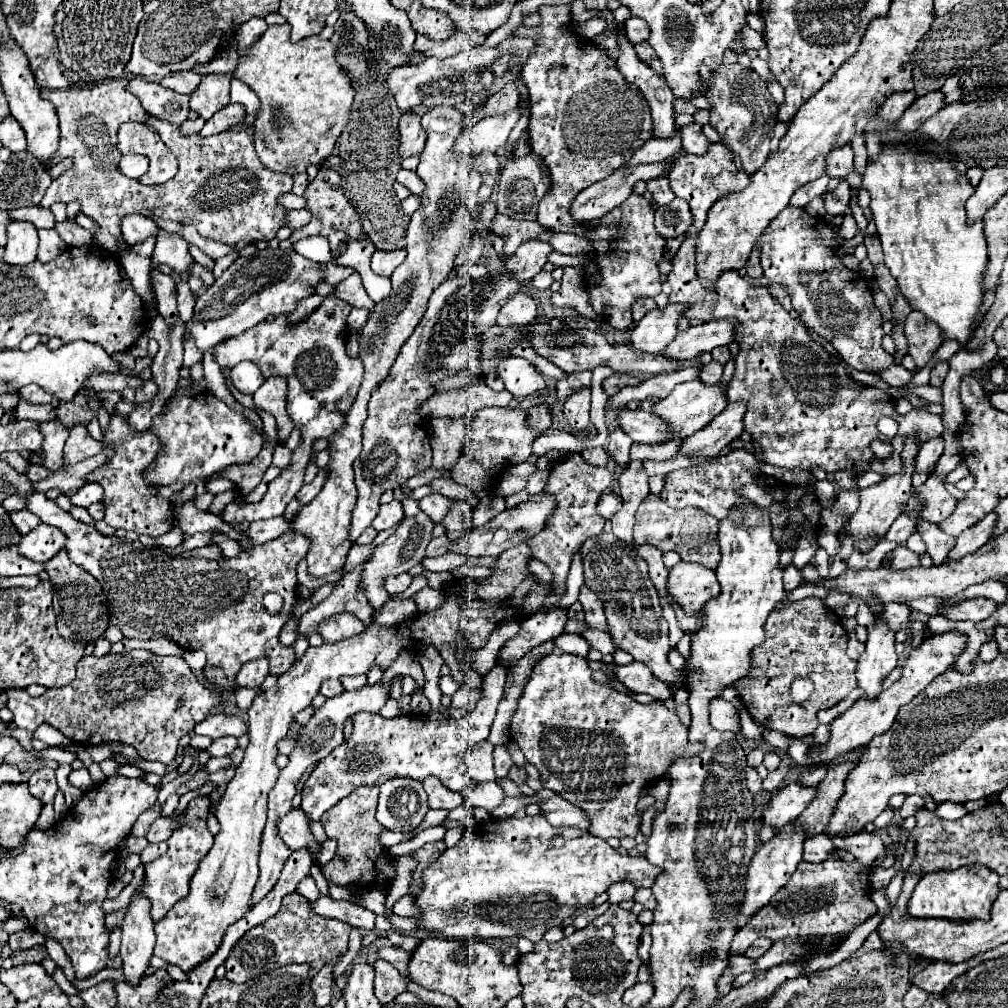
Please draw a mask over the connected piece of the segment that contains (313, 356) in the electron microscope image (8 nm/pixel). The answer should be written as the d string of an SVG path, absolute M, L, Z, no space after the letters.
M334 293L326 295L320 303L320 307L308 315L308 319L300 321L300 323L290 323L288 315L282 317L274 317L272 321L262 321L252 329L246 329L246 333L240 333L238 337L216 345L214 347L214 359L222 369L232 369L234 365L238 365L238 361L252 361L260 367L262 377L284 377L288 381L288 395L286 395L286 411L290 415L290 419L294 421L294 427L300 431L300 445L292 451L292 459L290 465L284 467L280 471L280 475L268 483L268 493L264 495L264 499L260 503L248 503L248 505L238 505L238 503L228 503L224 509L224 521L226 523L236 523L236 521L258 521L258 519L268 519L268 517L276 517L282 515L286 505L294 499L294 495L298 493L298 489L304 485L304 469L306 463L310 459L312 453L312 445L318 439L330 439L330 433L336 433L338 429L342 429L342 425L346 423L346 413L350 411L350 405L354 403L354 397L358 393L360 381L362 381L362 361L352 359L346 355L346 317L350 313L350 303L338 299Z

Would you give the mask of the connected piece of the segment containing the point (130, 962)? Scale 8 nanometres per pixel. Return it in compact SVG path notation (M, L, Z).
M132 893L132 899L126 907L126 917L122 923L122 973L138 985L144 975L148 961L154 951L154 921L150 917L150 901L146 897L138 897Z

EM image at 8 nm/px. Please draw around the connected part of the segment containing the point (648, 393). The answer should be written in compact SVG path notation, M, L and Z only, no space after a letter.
M694 365L694 367L684 367L684 369L680 369L680 371L674 371L674 373L662 373L662 375L646 377L646 379L644 379L640 385L636 385L636 387L620 389L614 397L608 399L606 405L610 407L610 411L618 411L618 409L628 407L628 403L632 403L632 401L666 399L678 383L698 379L698 371L700 371L700 365Z

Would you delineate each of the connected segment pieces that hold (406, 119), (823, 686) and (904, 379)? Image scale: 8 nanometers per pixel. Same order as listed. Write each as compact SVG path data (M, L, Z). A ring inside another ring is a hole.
M404 111L400 117L400 149L398 149L398 153L402 157L422 153L424 143L426 143L426 131L422 129L420 115L416 115L412 111Z
M816 597L778 603L766 619L764 633L764 643L750 653L750 675L734 681L732 687L758 725L794 737L810 735L818 727L816 713L836 705L856 687L856 661L846 655L848 633L836 611ZM794 677L808 677L816 685L816 691L804 703L790 703L786 699Z
M892 365L890 369L884 369L884 371L880 373L880 377L882 377L886 383L890 383L890 385L908 387L910 381L912 381L912 377L914 377L914 373L908 371L908 369L904 369L902 365Z

